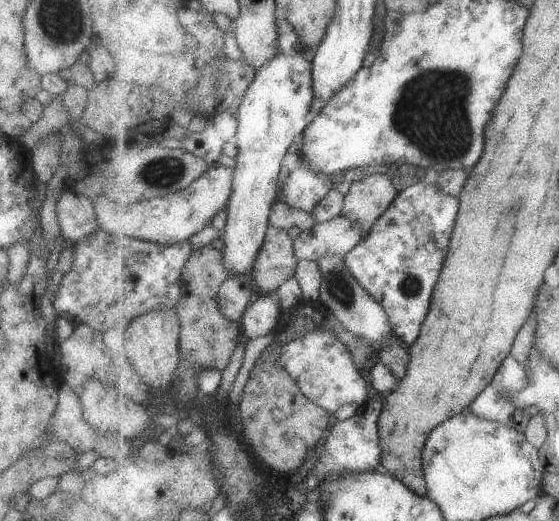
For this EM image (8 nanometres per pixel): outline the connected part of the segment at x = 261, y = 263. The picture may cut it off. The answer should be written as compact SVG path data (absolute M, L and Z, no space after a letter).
M270 226L253 272L260 293L274 294L295 276L298 264L295 239L288 234L287 228Z

